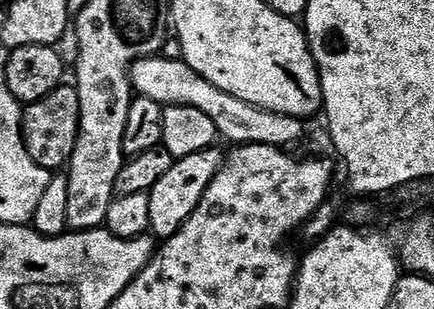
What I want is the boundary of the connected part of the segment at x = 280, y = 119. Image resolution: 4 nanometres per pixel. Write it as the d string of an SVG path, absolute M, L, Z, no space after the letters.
M163 56L143 58L130 67L130 77L133 91L141 98L154 100L163 107L193 106L198 108L198 112L206 112L206 116L214 120L217 135L231 144L292 148L304 134L305 123L301 119L282 116L278 112L266 112L254 104L246 104L246 100L238 100L238 96L230 96L230 92L214 88L210 80L198 76L198 72L194 72L194 68L182 60L170 60Z

